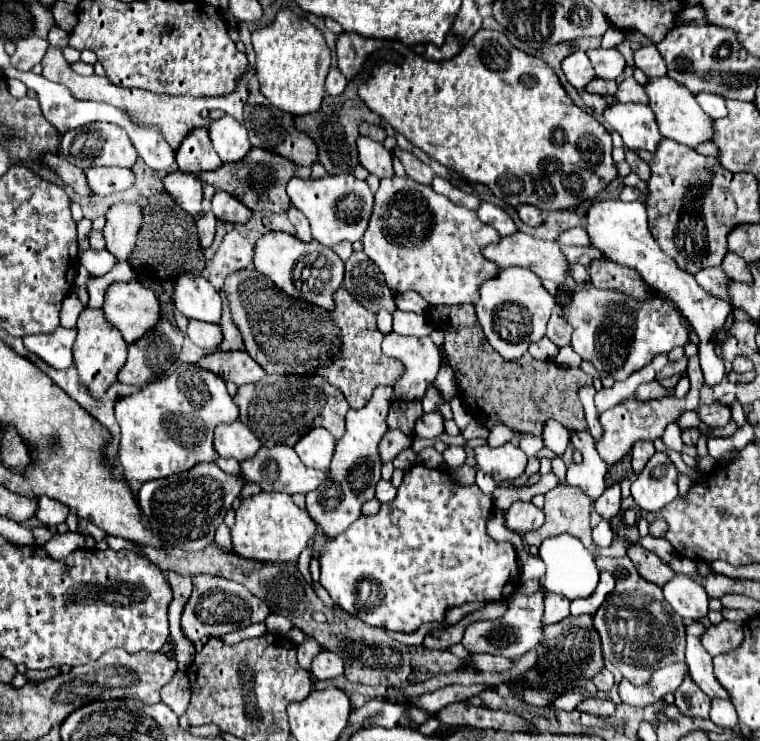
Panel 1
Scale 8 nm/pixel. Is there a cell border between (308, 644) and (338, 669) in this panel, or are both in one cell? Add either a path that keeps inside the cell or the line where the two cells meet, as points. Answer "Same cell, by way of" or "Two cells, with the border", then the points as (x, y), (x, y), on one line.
Two cells, with the border (311, 673), (312, 662), (314, 661), (314, 658), (323, 649)

